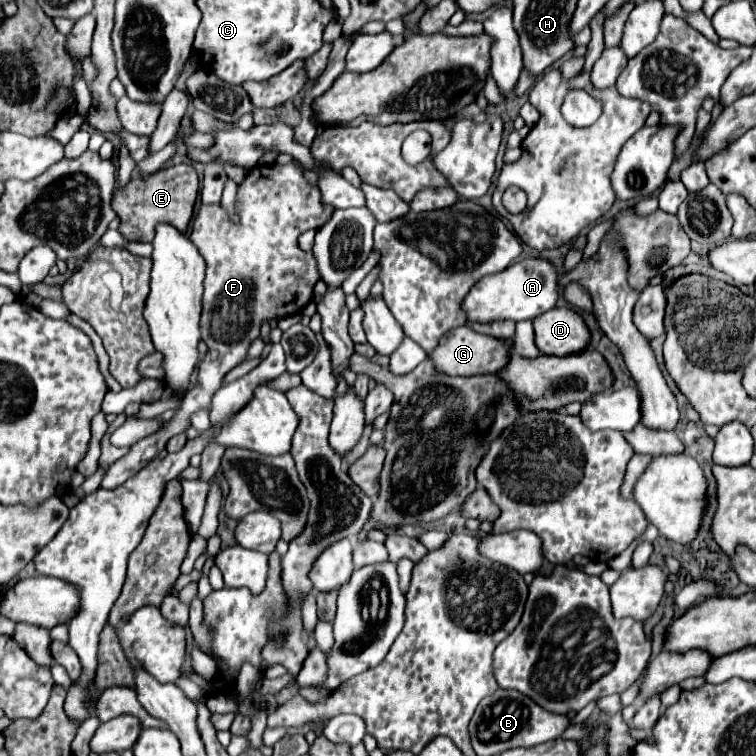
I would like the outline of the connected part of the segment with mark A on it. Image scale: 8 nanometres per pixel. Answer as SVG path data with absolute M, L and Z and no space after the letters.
M524 259L508 269L482 277L464 297L464 313L468 321L476 323L492 323L492 321L524 321L534 319L556 305L558 289L556 289L556 267L546 259Z

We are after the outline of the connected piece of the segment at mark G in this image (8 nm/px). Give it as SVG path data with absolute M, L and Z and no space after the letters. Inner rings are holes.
M462 325L452 329L452 333L446 333L440 339L440 345L436 345L436 349L428 357L436 365L436 369L440 369L440 373L448 373L450 377L484 375L484 373L498 373L508 363L508 347L496 337L480 335L472 331L468 325Z

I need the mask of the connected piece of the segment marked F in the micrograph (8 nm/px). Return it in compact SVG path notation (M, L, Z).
M292 159L286 165L256 165L248 171L242 185L238 185L234 209L240 217L238 223L228 219L228 211L220 203L200 205L192 221L190 239L200 249L206 261L206 279L202 295L200 335L208 345L208 353L200 363L198 385L192 387L176 415L162 423L162 427L140 439L130 451L110 465L102 487L116 489L148 461L158 457L168 439L184 433L190 427L190 415L208 409L212 395L222 387L222 377L246 359L250 343L260 335L264 321L278 321L288 315L300 313L312 301L312 289L320 279L316 257L312 251L302 251L298 237L304 231L320 229L332 217L334 207L324 205L320 189L304 177L302 165Z

